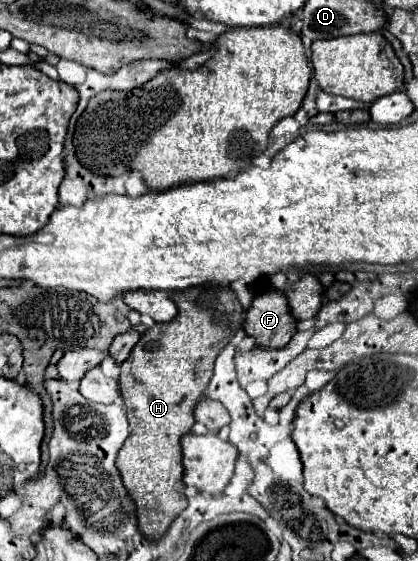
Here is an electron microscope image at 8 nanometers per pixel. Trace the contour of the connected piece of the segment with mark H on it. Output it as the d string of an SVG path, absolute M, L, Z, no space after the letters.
M196 286L186 292L172 292L170 298L176 300L178 314L168 324L156 324L140 338L136 344L136 350L130 352L128 360L122 362L122 382L120 382L120 394L124 398L126 410L128 410L128 422L130 422L130 436L126 438L122 450L116 458L116 468L120 470L122 484L126 492L130 494L134 506L136 506L136 518L138 518L138 530L146 540L160 540L174 518L186 508L186 496L184 496L184 466L182 466L182 446L180 438L190 432L194 426L194 406L198 404L202 392L206 390L214 358L220 354L220 350L226 346L230 334L236 330L242 330L244 324L244 310L236 298L236 294L228 286Z

